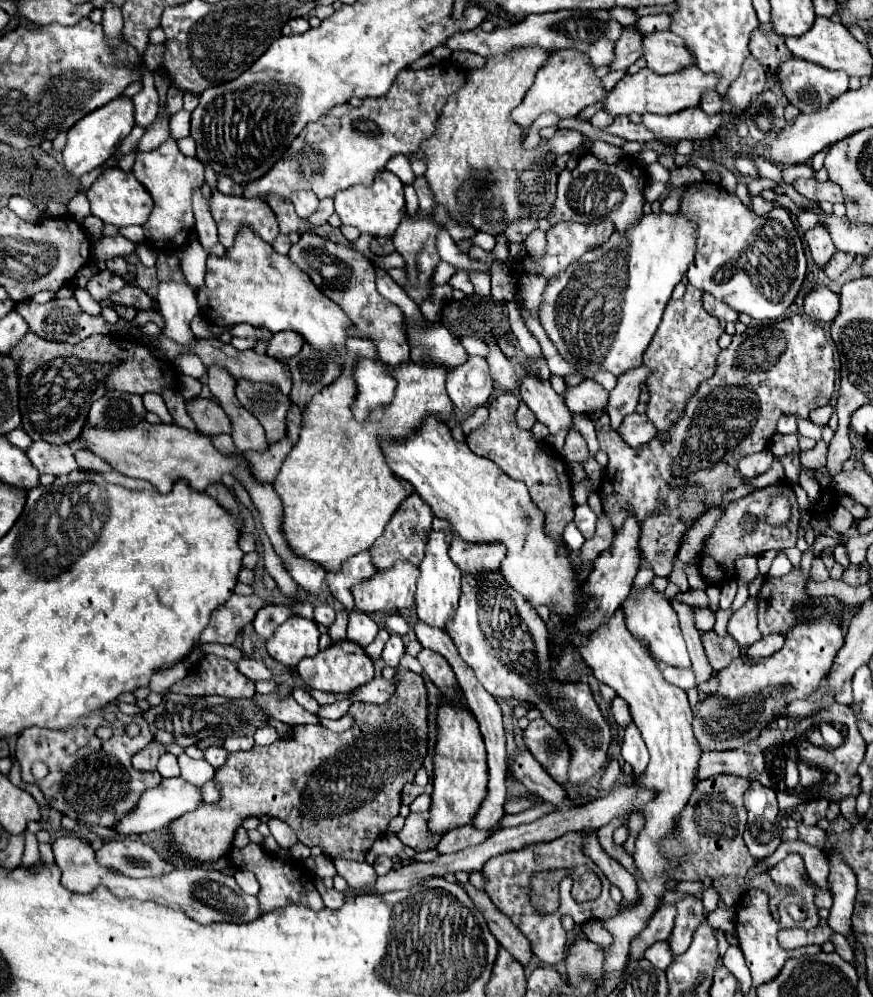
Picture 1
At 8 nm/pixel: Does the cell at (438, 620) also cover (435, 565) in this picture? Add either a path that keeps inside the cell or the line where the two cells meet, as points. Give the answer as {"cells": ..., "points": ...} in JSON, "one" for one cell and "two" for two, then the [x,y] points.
{"cells":"one","points":[[440,591]]}

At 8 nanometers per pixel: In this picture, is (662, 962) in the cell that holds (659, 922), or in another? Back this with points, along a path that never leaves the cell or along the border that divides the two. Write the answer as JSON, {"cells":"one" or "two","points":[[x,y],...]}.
{"cells":"two","points":[[644,957],[645,950],[653,946],[655,942],[660,942],[663,940],[668,941]]}

